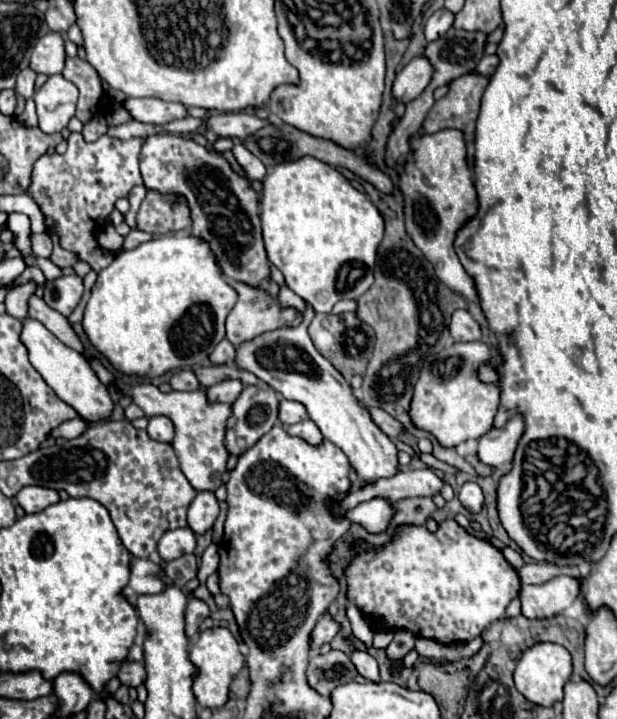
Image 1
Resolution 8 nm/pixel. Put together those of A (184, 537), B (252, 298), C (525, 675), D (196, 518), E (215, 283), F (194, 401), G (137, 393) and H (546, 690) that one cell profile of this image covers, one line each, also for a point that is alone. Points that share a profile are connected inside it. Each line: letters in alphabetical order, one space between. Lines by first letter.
A
B
C H
D
E
F G

